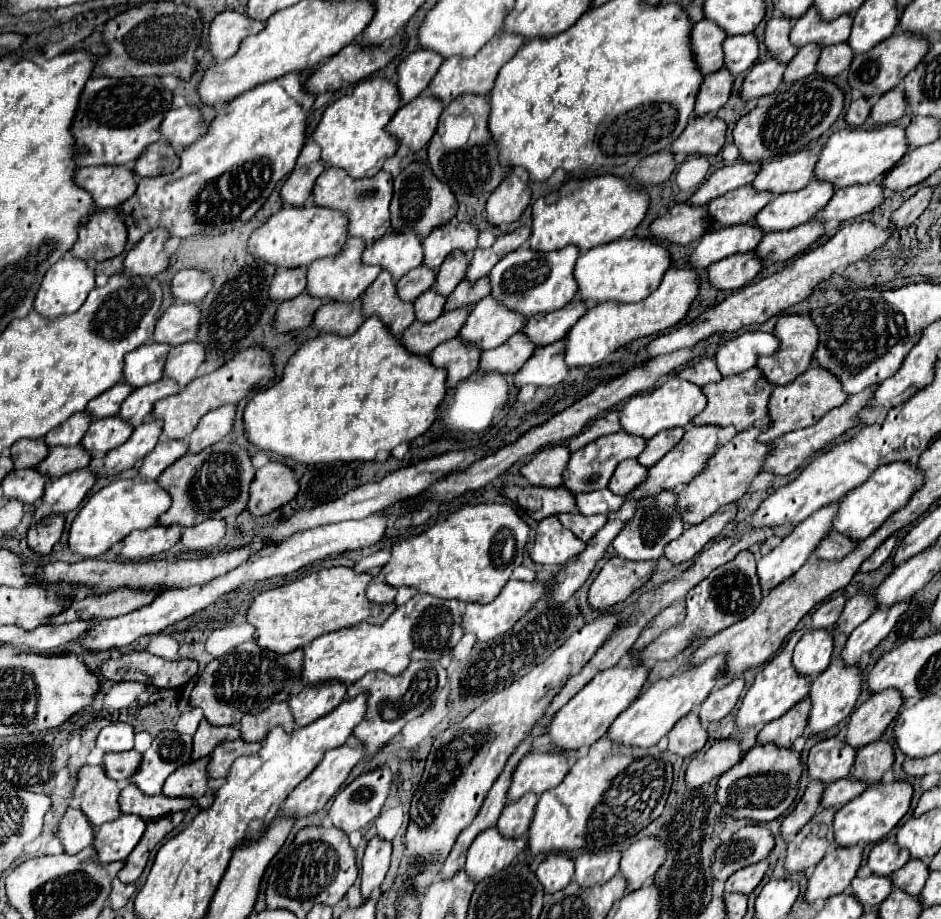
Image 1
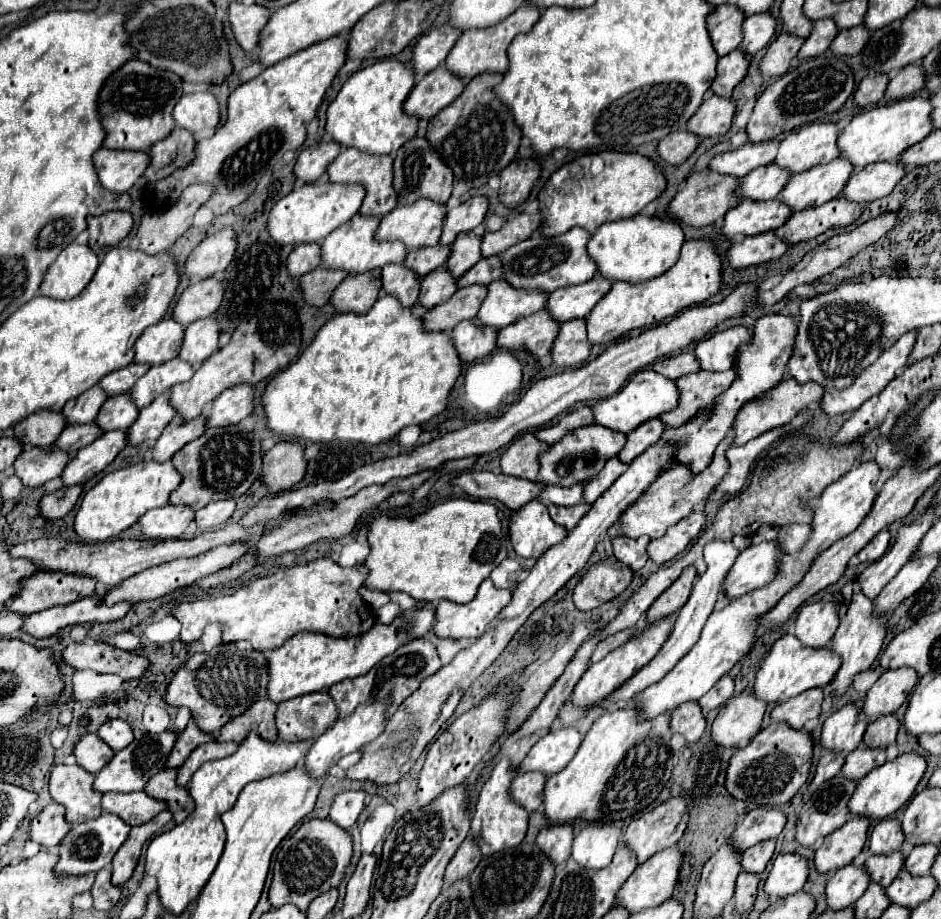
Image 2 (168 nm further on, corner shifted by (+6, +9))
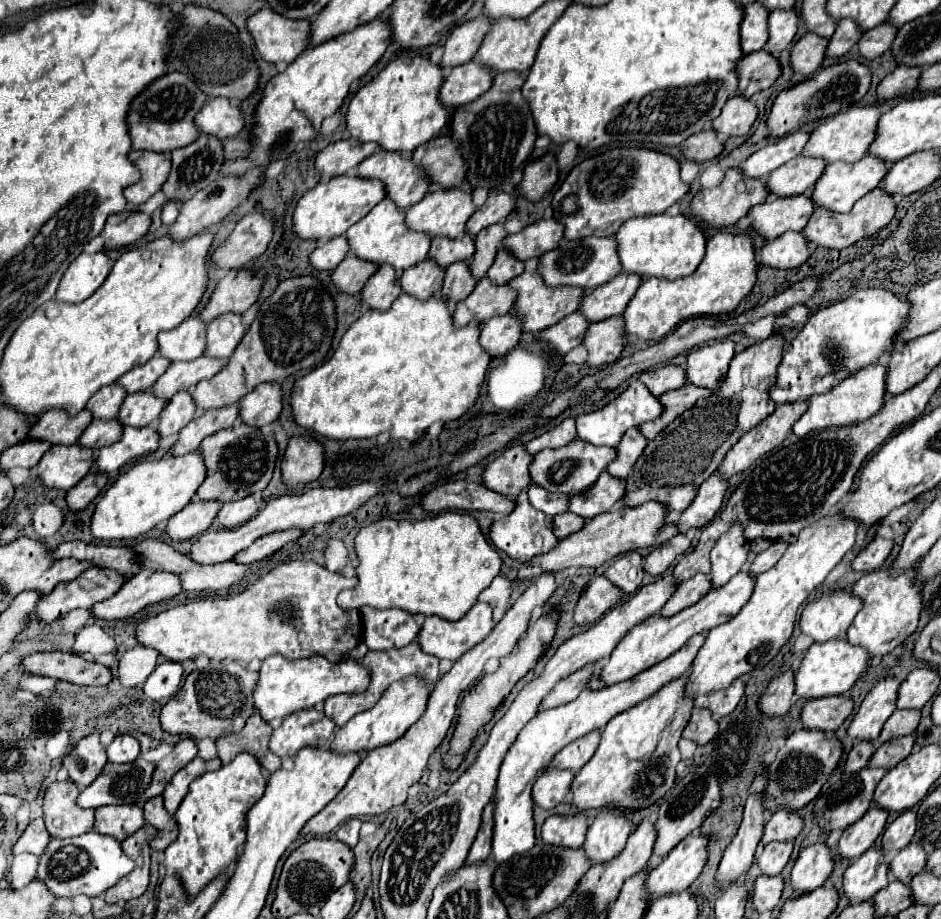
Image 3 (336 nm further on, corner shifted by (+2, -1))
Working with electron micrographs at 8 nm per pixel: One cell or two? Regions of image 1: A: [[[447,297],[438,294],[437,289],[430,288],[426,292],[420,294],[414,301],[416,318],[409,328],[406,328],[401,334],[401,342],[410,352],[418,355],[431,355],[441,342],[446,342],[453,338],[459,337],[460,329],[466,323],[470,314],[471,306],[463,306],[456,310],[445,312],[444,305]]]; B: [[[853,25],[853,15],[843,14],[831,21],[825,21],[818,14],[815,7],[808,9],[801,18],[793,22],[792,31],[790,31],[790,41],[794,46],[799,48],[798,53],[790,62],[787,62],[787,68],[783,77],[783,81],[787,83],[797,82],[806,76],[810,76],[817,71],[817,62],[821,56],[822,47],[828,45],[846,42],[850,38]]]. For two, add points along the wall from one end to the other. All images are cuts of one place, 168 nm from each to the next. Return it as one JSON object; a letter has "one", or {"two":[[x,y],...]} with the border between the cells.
{"A":{"two":[[444,312],[433,320],[422,321],[417,319]]},"B":{"two":[[823,46],[816,42],[807,42],[799,48]]}}

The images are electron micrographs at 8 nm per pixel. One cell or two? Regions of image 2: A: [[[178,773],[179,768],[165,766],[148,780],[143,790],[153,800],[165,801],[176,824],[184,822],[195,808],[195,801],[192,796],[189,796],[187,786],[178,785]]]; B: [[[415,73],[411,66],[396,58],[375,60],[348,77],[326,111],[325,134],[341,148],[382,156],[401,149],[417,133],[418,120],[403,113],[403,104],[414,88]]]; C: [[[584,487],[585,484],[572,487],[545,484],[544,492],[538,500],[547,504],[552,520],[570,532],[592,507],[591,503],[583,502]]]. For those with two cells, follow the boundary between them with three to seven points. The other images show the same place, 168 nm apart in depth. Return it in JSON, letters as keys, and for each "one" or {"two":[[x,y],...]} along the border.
{"A":"one","B":"one","C":{"two":[[582,502],[578,501],[568,506],[547,504]]}}

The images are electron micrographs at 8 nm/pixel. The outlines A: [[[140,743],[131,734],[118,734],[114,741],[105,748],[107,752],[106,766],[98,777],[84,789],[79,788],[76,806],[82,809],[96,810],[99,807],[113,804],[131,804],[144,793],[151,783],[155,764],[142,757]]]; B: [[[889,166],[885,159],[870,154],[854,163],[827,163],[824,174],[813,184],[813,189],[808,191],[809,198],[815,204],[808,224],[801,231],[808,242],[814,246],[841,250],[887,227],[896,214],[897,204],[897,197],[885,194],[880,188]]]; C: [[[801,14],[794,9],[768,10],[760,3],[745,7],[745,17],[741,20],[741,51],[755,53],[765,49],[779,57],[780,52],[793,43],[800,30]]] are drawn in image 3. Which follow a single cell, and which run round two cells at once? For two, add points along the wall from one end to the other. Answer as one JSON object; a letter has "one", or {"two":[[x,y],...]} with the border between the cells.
{"A":{"two":[[141,755],[130,763],[108,761]]},"B":{"two":[[879,187],[872,188],[866,192],[848,211],[838,212],[824,206],[815,206]]},"C":{"two":[[771,12],[768,16],[768,37],[763,47]]}}

